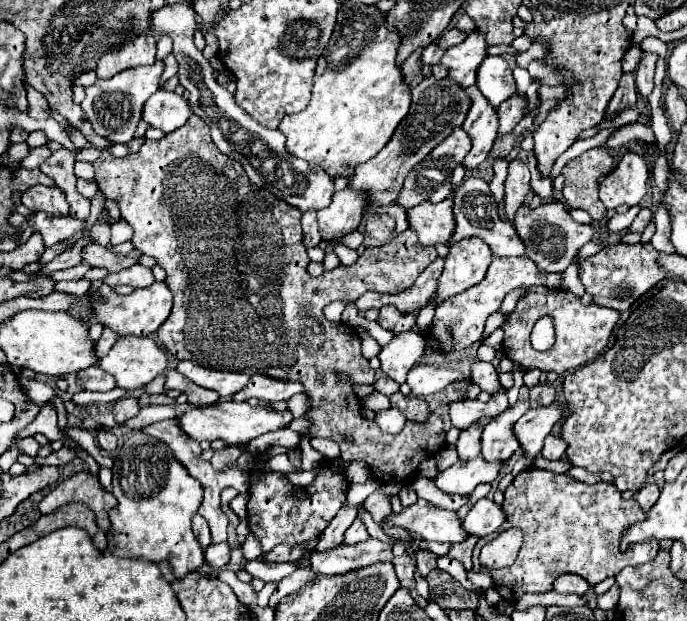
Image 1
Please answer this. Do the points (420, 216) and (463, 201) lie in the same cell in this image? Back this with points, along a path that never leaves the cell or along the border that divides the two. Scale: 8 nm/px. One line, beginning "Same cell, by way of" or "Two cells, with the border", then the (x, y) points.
Two cells, with the border (447, 245), (447, 241), (450, 240), (450, 238), (452, 237), (455, 228), (455, 218), (453, 215), (453, 200), (451, 199), (451, 197)

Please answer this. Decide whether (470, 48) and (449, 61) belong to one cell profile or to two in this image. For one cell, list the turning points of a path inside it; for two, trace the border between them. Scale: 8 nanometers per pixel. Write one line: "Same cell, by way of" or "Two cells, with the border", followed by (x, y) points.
Same cell, by way of (461, 54), (454, 62)

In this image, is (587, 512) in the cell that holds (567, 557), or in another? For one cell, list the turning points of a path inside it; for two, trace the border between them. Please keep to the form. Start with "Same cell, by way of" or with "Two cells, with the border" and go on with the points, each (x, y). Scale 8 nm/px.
Same cell, by way of (566, 532)

